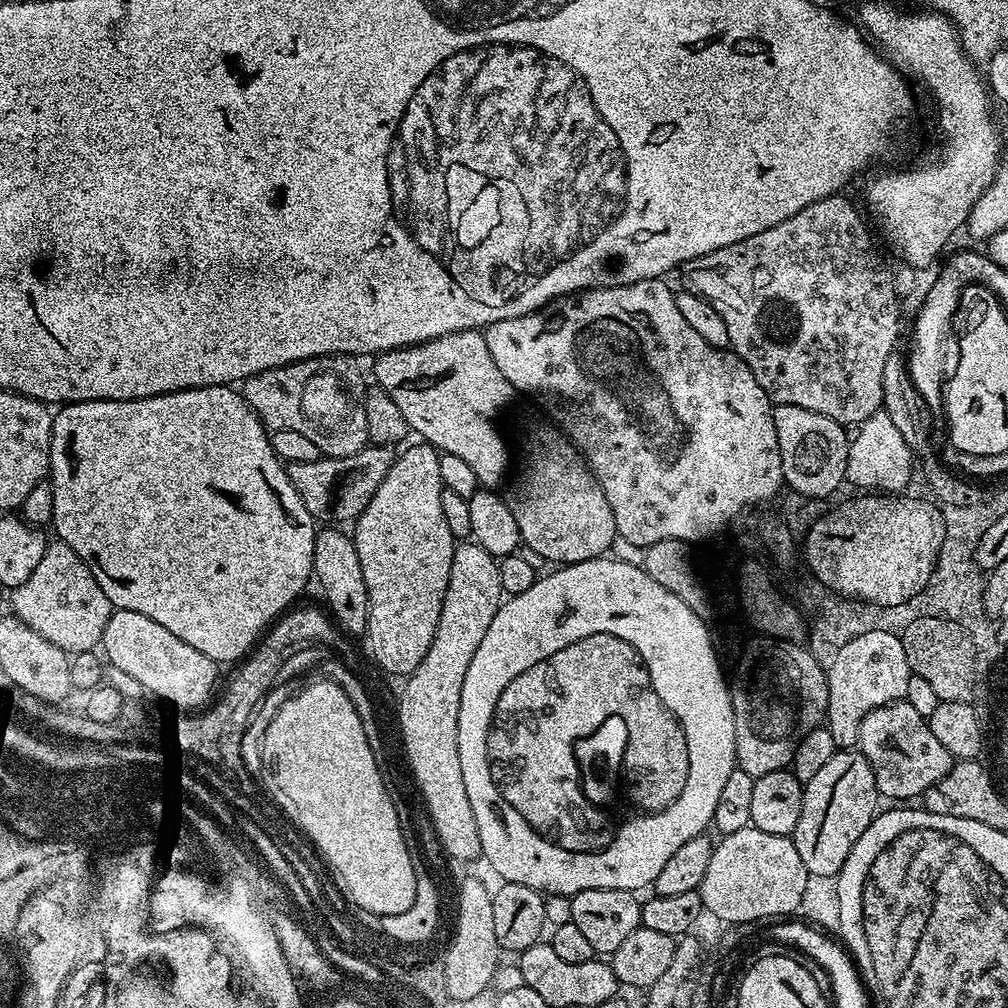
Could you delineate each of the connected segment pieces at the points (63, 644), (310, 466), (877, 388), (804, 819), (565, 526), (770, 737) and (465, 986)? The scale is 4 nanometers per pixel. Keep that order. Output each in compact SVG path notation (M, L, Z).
M59 542L49 543L48 549L42 554L42 562L34 566L34 574L30 574L30 578L26 578L22 586L11 589L10 596L11 611L19 620L30 630L46 638L46 642L52 642L54 646L64 649L69 654L93 651L103 641L106 622L110 622L114 611L110 598L102 594L102 586L94 582L94 574L90 574L86 562L82 562L82 558L78 558L78 554L70 550L70 546Z
M372 444L358 450L358 454L349 456L324 456L310 462L294 460L287 465L286 471L294 490L298 490L298 498L302 498L302 506L310 510L313 520L352 522L362 514L362 510L366 510L366 502L370 502L370 498L374 498L374 490L382 486L382 478L390 474L393 459L394 452L391 447Z
M844 194L827 196L810 206L806 206L806 210L798 210L798 214L794 214L794 218L786 218L786 222L778 222L778 226L770 226L770 230L762 230L762 234L754 234L750 238L742 238L742 242L734 242L730 246L722 246L722 250L714 250L710 254L702 254L698 258L688 260L679 269L678 275L684 279L684 284L682 284L683 291L693 292L702 298L706 298L706 302L710 302L710 306L714 306L714 310L718 310L718 314L722 314L722 322L726 322L726 334L730 334L731 351L735 352L738 358L742 358L742 362L746 362L746 366L750 366L750 374L754 374L754 378L762 386L762 390L766 390L766 394L773 405L802 406L802 410L814 410L814 414L826 414L826 418L830 418L839 424L858 426L866 418L870 418L870 414L881 411L884 403L884 399L882 398L882 370L886 366L886 358L890 358L890 354L897 347L896 339L900 336L900 317L902 317L902 311L896 299L896 285L893 281L893 273L890 271L890 268L884 265L884 260L880 257L880 252L876 249L876 244L872 241L872 236L868 233L868 228L864 225L864 220L860 217L859 210L846 197L847 195Z
M838 750L830 762L804 784L802 814L791 838L809 877L840 875L850 850L854 850L854 842L866 834L866 827L878 814L878 802L876 775L859 750Z
M471 328L454 334L442 334L433 340L412 344L409 348L381 352L374 363L372 372L376 375L375 383L386 390L390 398L394 398L409 429L415 435L417 432L420 435L417 437L423 443L431 444L437 452L455 454L470 462L481 485L485 489L495 490L506 506L510 506L510 514L514 514L514 522L518 522L523 547L528 547L527 551L533 557L541 556L549 560L552 566L563 566L599 560L611 549L617 537L614 514L595 474L563 432L553 427L547 419L535 420L527 416L516 405L516 388L510 386L502 370L498 370L490 354L490 346L486 346L483 331Z
M760 639L764 640L754 641L748 649L744 648L739 653L740 665L736 668L736 681L733 679L730 684L736 763L743 772L754 778L785 771L791 765L802 738L806 738L810 730L821 727L828 715L828 674L825 665L817 660L811 647L795 640Z
M466 882L461 890L458 934L454 940L454 948L448 954L446 978L454 997L476 998L483 995L493 983L495 972L500 965L498 956L501 956L502 949L498 946L494 933L493 904L489 887L478 886L476 882Z

